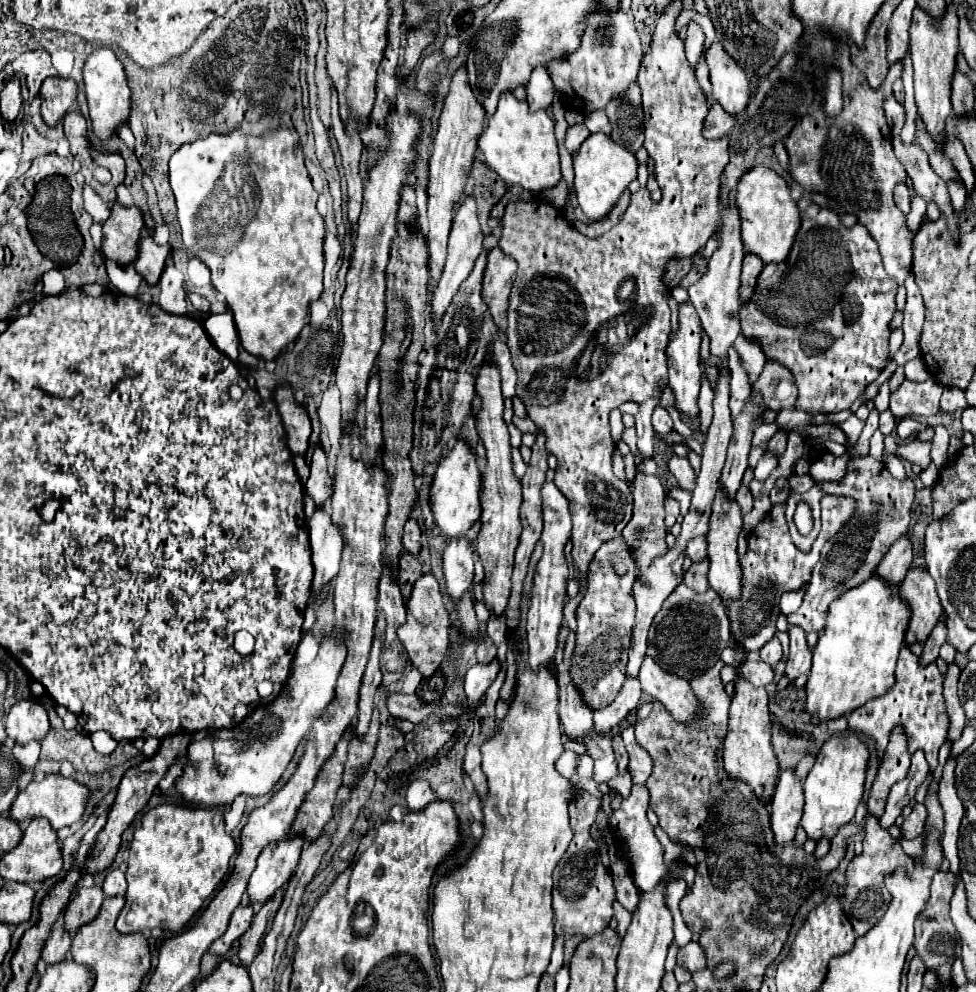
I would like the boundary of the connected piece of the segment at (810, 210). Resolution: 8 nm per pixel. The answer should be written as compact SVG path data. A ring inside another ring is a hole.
M810 203L804 209L802 227L788 259L764 265L752 299L740 307L742 333L748 339L760 341L768 359L774 359L792 371L800 391L796 409L808 413L844 411L850 409L850 405L886 367L890 353L890 321L896 311L896 289L898 285L892 283L892 277L884 271L878 243L866 227L856 223L846 229L838 213Z

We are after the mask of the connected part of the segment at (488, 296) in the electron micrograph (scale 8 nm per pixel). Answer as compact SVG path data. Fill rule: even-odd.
M494 247L488 253L488 265L482 281L482 299L488 305L488 311L500 329L506 329L506 309L512 283L516 279L516 261L502 253L500 247Z

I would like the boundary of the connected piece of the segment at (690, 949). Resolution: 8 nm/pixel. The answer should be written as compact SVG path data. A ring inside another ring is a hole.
M690 941L688 945L678 949L678 965L688 969L690 973L694 973L698 969L704 969L704 959L706 959L706 955L696 941Z

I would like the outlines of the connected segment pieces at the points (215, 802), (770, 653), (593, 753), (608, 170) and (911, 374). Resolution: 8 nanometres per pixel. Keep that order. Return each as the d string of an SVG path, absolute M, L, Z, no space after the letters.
M332 631L320 641L316 659L310 665L294 669L292 677L288 679L284 691L276 697L276 701L260 705L248 719L244 719L244 723L226 731L226 739L230 737L230 749L222 743L214 745L216 737L190 743L188 765L184 767L182 777L176 781L176 787L182 791L184 799L194 805L218 807L232 803L234 797L240 793L270 793L288 767L298 743L304 739L312 723L324 713L324 707L328 707L328 703L332 701L336 679L340 675L340 667L344 665L344 655L344 637Z
M772 637L762 649L760 649L760 661L768 663L768 665L776 665L782 659L782 645L778 641L778 637Z
M584 735L584 739L580 741L586 745L586 753L594 759L594 773L592 779L596 781L596 785L600 783L608 783L612 777L618 775L618 765L614 759L614 751L612 751L612 737L606 735Z
M604 133L590 135L582 143L578 153L574 153L574 173L576 173L574 187L576 187L578 203L584 211L584 215L592 221L606 219L610 215L612 207L618 203L620 195L636 179L636 167L638 167L636 157L628 149L614 143L608 135L604 135Z
M918 357L916 361L910 361L910 363L906 363L904 365L904 373L906 373L906 377L908 379L912 379L912 381L926 381L931 377L930 373L926 371L926 367L924 367L924 361Z

